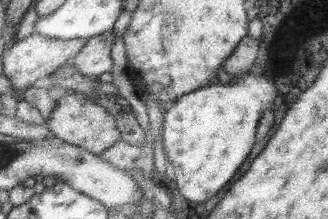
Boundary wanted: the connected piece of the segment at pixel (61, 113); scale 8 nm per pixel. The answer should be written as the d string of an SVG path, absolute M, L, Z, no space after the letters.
M79 90L77 92L70 91L68 95L65 94L60 100L59 109L49 119L48 124L55 137L62 138L93 154L100 155L109 146L121 140L121 131L117 130L117 126L115 126L115 117Z

